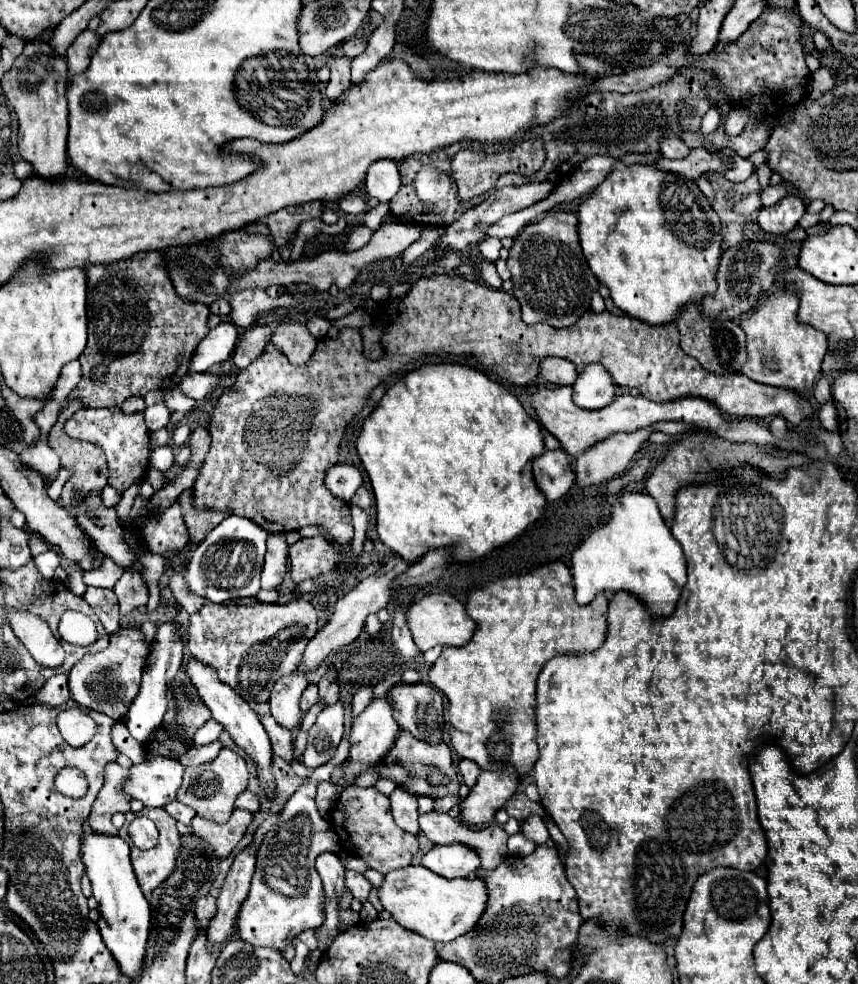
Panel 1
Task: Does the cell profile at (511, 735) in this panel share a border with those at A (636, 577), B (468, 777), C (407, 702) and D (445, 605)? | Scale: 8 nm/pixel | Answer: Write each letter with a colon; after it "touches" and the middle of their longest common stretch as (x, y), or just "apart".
A: touches (575, 595)
B: touches (472, 761)
C: touches (434, 686)
D: touches (472, 634)

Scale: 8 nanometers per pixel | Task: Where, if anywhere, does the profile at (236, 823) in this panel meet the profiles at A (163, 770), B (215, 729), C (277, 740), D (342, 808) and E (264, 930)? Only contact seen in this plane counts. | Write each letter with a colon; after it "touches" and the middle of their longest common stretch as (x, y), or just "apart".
A: apart
B: apart
C: apart
D: apart
E: apart

